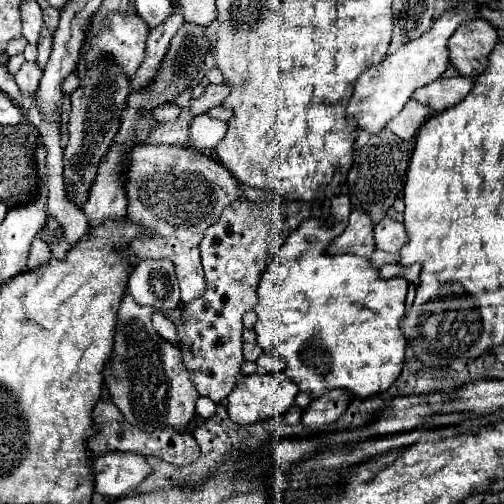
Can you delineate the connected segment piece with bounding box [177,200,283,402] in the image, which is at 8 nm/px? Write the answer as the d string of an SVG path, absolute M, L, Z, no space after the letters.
M237 200L225 208L221 220L213 224L201 242L201 260L207 280L205 296L197 298L189 308L183 308L183 324L179 332L179 348L185 366L193 372L193 384L201 396L219 402L229 396L233 384L241 376L239 366L245 362L241 354L241 318L257 302L257 284L265 268L269 240L279 232L283 212L271 204L255 204L251 200Z

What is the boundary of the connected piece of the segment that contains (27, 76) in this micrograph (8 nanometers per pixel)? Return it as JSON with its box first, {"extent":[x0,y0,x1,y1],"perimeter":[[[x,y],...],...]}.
{"extent":[15,62,41,96],"perimeter":[[[25,62],[17,76],[15,76],[15,82],[17,86],[21,88],[21,94],[25,96],[33,96],[33,92],[37,92],[37,84],[41,80],[41,68],[37,68],[37,64],[31,64],[31,62]]]}

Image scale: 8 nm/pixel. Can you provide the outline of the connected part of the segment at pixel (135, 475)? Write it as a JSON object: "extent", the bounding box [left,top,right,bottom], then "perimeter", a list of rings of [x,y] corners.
{"extent":[91,450,149,498],"perimeter":[[[119,450],[93,456],[91,468],[95,492],[109,498],[131,492],[149,474],[149,464],[143,456]]]}

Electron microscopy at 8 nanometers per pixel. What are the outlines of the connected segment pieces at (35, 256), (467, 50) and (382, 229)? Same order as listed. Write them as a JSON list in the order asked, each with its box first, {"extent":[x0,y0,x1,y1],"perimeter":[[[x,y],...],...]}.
[{"extent":[27,238,53,270],"perimeter":[[[41,238],[33,240],[33,248],[29,252],[29,260],[27,260],[27,268],[29,270],[35,270],[39,266],[45,266],[49,260],[51,260],[53,252],[51,252],[51,246],[47,242],[43,242]]]},{"extent":[449,18,499,78],"perimeter":[[[483,18],[467,20],[449,38],[449,60],[461,76],[477,78],[485,72],[489,54],[499,42],[497,28]]]},{"extent":[375,216,407,252],"perimeter":[[[385,216],[375,226],[375,246],[383,252],[397,252],[407,240],[407,232],[401,222]]]}]

